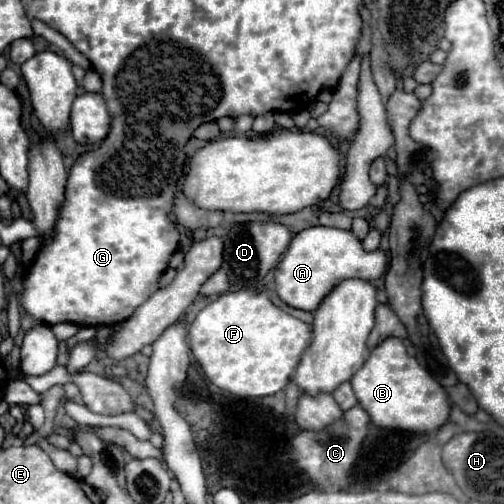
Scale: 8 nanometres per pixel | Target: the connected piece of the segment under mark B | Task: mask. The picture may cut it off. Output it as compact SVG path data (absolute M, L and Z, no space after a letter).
M388 337L380 341L366 363L352 375L350 385L358 399L358 405L370 415L372 423L384 429L402 429L414 433L434 433L446 421L450 403L440 383L408 355L402 339Z

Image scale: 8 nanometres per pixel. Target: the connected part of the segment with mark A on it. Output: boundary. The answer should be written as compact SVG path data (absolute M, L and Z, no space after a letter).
M310 227L294 235L290 247L278 261L274 271L274 289L286 305L302 311L314 311L318 301L330 293L330 285L334 285L338 277L370 277L370 281L374 281L386 271L386 261L388 257L382 251L364 251L360 239L352 231Z

